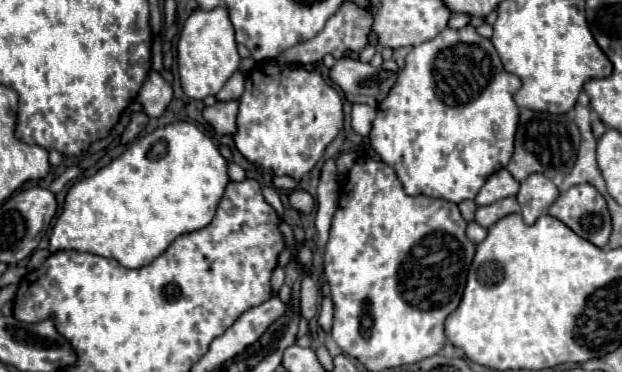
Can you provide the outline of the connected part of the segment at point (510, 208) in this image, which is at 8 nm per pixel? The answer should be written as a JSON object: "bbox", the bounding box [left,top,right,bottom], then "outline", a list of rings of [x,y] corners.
{"bbox":[476,197,520,227],"outline":[[[506,197],[506,199],[500,199],[492,205],[486,205],[486,207],[478,207],[476,209],[476,223],[480,223],[482,227],[492,227],[498,219],[510,215],[510,213],[520,213],[520,205],[516,201],[516,197]]]}

